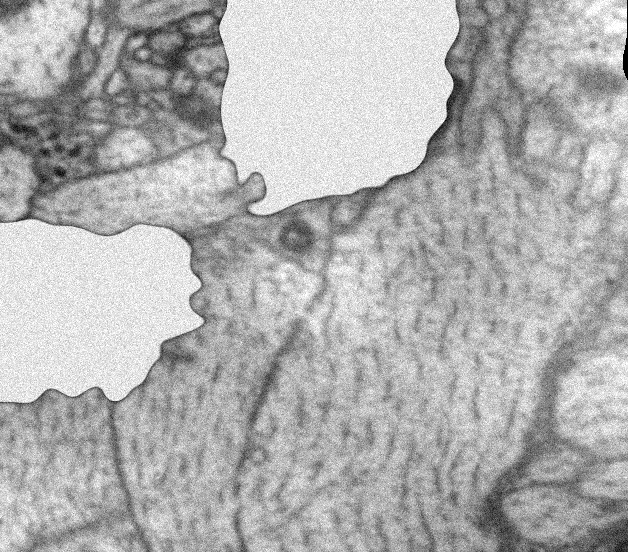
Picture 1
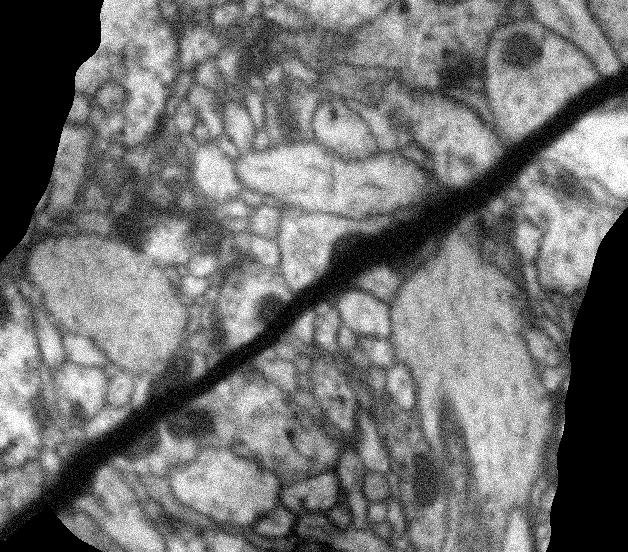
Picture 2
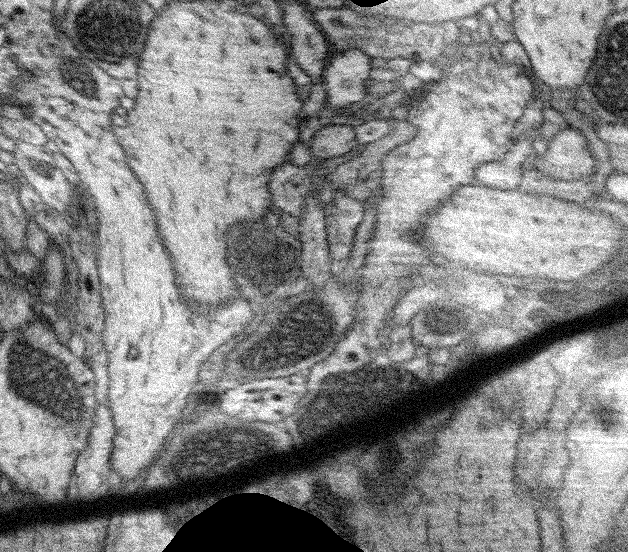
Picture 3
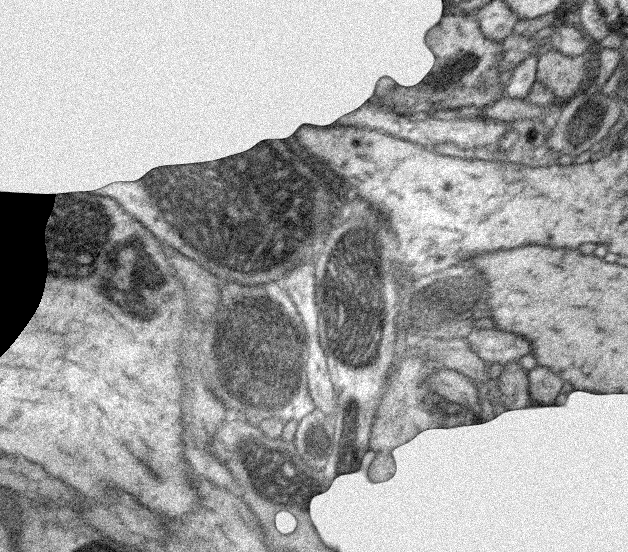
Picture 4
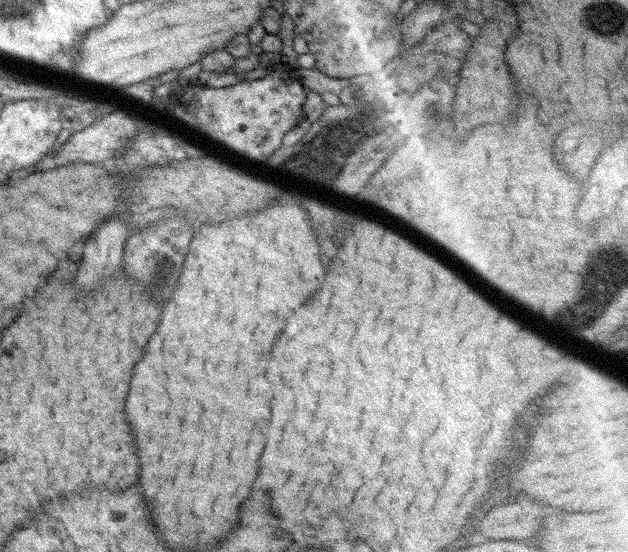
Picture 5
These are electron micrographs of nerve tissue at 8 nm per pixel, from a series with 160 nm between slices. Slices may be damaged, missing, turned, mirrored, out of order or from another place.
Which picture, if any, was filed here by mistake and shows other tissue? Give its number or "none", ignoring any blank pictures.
2

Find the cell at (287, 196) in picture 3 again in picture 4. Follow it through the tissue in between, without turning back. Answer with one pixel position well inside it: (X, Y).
(495, 347)

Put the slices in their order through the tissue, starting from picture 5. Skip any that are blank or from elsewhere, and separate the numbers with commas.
5, 1, 4, 3

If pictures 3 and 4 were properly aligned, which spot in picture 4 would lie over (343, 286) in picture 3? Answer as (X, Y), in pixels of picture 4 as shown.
(368, 372)

